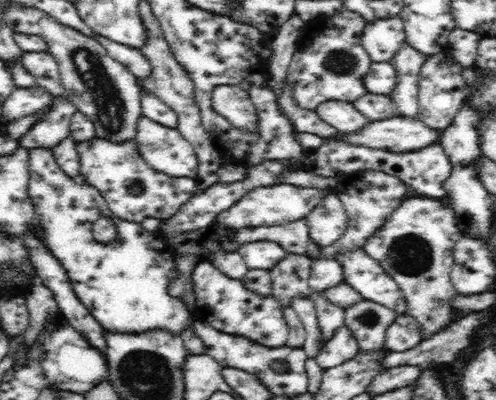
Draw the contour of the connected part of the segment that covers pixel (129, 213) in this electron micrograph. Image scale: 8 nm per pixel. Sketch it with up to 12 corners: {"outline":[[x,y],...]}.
{"outline":[[131,139],[77,142],[80,175],[116,217],[166,220],[196,193]]}

